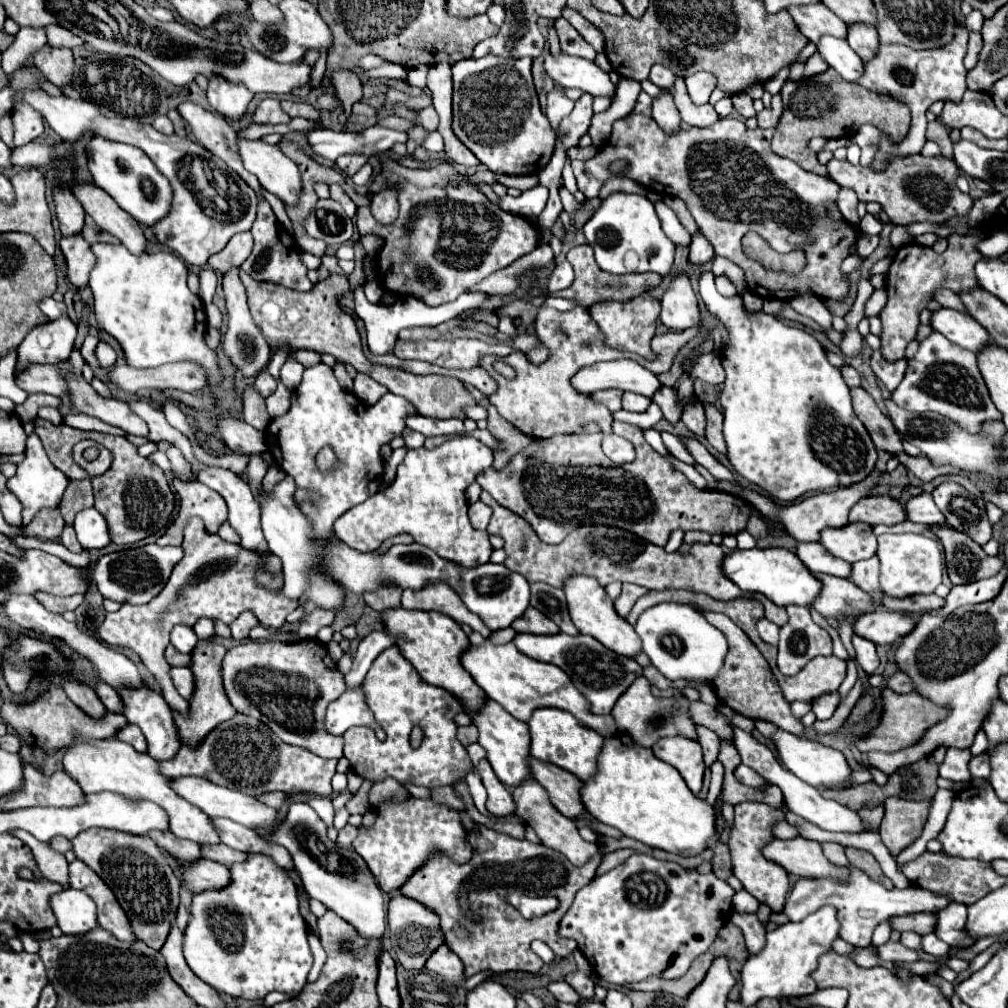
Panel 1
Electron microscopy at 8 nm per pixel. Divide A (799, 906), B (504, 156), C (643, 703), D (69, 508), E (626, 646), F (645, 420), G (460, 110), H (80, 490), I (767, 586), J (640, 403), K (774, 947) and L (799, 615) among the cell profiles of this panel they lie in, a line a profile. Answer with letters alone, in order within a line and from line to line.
A
B G
C
D H
E
F
I
J
K
L

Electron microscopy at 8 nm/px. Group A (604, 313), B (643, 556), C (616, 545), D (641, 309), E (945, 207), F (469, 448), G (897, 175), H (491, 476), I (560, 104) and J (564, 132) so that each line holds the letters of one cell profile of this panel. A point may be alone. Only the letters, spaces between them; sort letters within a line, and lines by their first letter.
A D
B C
E G
F
H
I
J

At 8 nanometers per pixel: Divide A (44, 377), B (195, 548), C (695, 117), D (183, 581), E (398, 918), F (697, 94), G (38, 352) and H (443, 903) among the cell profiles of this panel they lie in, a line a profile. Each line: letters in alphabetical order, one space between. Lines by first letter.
A
B D
C
E
F
G
H

